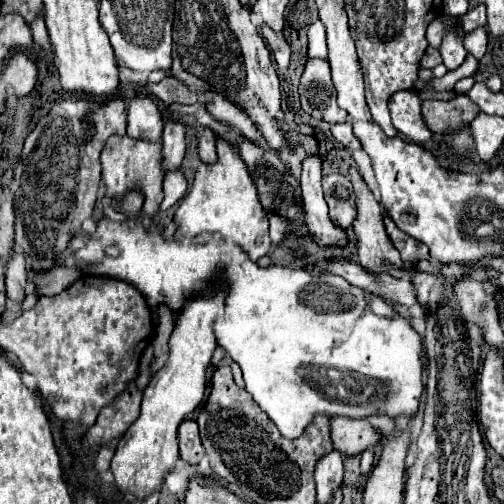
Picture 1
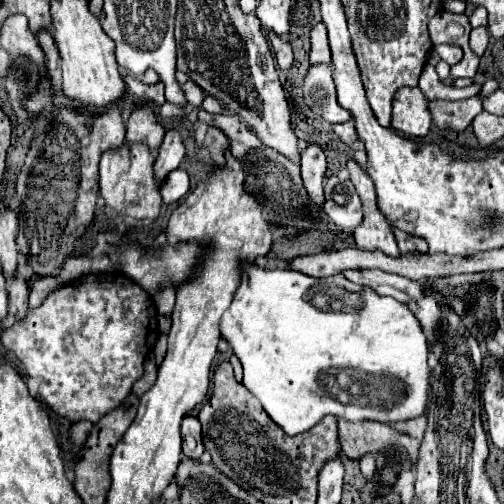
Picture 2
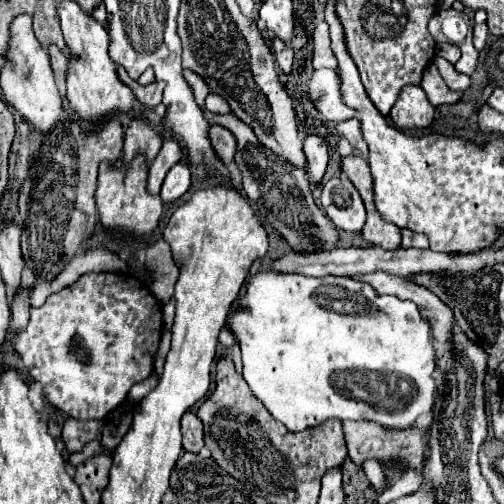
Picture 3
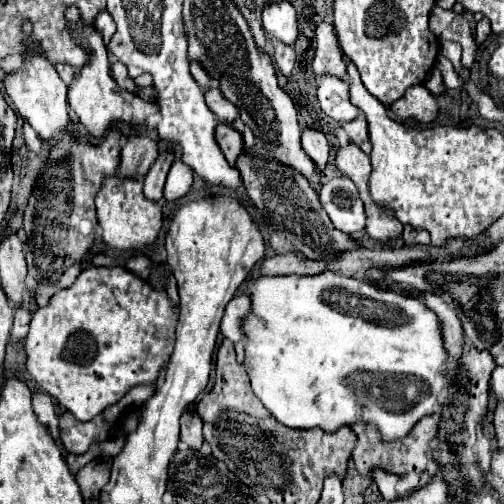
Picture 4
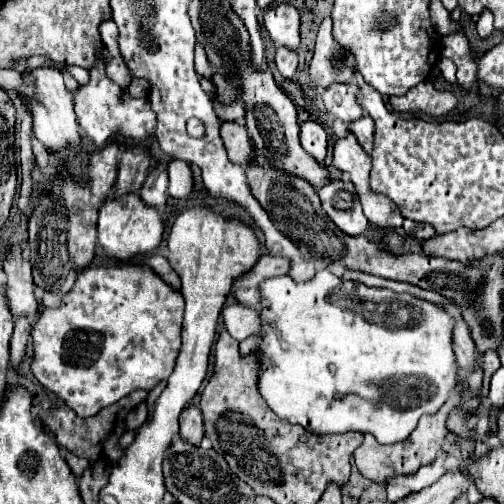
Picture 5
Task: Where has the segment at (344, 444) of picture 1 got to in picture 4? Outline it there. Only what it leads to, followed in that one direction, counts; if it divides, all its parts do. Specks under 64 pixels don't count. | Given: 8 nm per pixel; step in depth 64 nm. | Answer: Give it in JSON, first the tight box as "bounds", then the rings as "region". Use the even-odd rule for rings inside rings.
{"bounds":[350,414,440,476],"region":[[[440,414],[426,416],[412,428],[412,432],[408,432],[406,438],[392,440],[392,442],[382,440],[382,436],[374,424],[350,424],[352,432],[358,438],[358,442],[352,450],[352,460],[356,464],[356,470],[364,476],[370,476],[370,470],[374,466],[384,468],[386,472],[424,472],[424,470],[428,470],[430,466],[434,466],[434,452],[438,446],[438,438],[436,438],[438,420],[440,420]]]}

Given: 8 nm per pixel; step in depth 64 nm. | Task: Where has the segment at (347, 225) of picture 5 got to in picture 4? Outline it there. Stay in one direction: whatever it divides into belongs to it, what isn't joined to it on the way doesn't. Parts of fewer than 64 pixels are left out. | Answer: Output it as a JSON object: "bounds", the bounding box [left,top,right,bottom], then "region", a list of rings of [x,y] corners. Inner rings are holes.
{"bounds":[320,176,364,234],"region":[[[348,176],[332,178],[326,182],[320,190],[320,202],[338,230],[352,234],[364,228],[364,204],[354,182],[348,180]]]}

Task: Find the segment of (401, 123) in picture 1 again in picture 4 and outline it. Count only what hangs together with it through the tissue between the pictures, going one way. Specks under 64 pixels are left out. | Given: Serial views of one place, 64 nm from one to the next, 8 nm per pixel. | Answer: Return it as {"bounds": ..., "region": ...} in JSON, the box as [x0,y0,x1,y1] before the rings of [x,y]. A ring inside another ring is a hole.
{"bounds":[390,84,438,124],"region":[[[420,84],[420,86],[410,86],[406,94],[390,106],[390,110],[394,112],[398,122],[404,122],[406,118],[414,118],[416,122],[430,124],[438,116],[438,102]]]}

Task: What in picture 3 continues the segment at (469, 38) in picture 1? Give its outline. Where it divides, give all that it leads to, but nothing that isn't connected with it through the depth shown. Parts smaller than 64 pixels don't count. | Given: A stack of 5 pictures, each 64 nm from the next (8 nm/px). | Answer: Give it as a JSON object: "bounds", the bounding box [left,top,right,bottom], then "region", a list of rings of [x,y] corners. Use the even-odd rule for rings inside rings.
{"bounds":[472,24,488,52],"region":[[[482,24],[482,26],[474,26],[472,42],[474,42],[474,48],[476,48],[478,52],[486,46],[486,38],[488,38],[488,26],[486,26],[486,24]]]}

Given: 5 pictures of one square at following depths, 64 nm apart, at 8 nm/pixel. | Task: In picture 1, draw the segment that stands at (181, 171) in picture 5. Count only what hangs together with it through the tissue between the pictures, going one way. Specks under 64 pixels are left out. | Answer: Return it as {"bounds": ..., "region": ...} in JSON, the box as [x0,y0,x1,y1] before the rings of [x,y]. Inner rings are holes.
{"bounds":[160,172,188,210],"region":[[[168,172],[166,180],[164,180],[164,200],[160,204],[160,210],[168,210],[170,206],[174,206],[186,192],[188,184],[186,178],[182,176],[182,172]]]}

